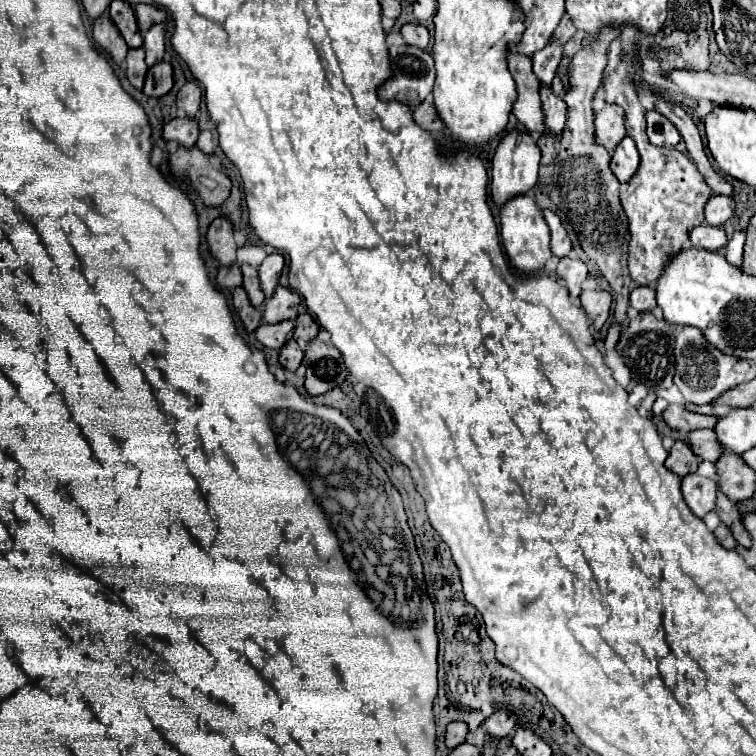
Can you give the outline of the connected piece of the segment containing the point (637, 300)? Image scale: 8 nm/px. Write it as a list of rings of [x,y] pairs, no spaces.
[[[638,286],[630,294],[630,306],[638,312],[648,312],[656,308],[656,290],[650,286]]]

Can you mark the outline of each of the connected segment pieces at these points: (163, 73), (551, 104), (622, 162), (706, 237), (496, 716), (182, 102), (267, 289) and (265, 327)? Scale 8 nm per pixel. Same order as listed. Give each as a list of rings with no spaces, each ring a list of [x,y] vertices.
[[[160,62],[148,70],[146,82],[144,82],[144,94],[146,96],[164,96],[174,86],[174,70],[170,62]]]
[[[542,84],[540,88],[540,98],[542,98],[542,108],[546,114],[546,126],[548,126],[548,134],[550,136],[558,136],[564,128],[566,122],[566,110],[568,106],[564,106],[562,96],[556,96],[550,84]]]
[[[626,136],[626,138],[620,142],[620,146],[614,150],[610,168],[612,168],[612,172],[616,174],[616,178],[620,180],[620,184],[626,184],[626,182],[630,182],[630,178],[636,174],[638,166],[640,166],[638,148],[636,148],[636,144],[632,142],[632,138]]]
[[[704,224],[704,226],[696,226],[690,230],[690,242],[694,248],[718,252],[718,250],[726,248],[728,236],[726,236],[724,228],[714,228],[714,226]]]
[[[496,710],[484,724],[484,732],[488,732],[492,738],[502,738],[508,736],[512,730],[516,730],[518,726],[518,718],[508,712],[508,710]]]
[[[186,82],[180,92],[178,92],[178,110],[180,114],[186,114],[186,116],[196,116],[198,108],[200,108],[200,102],[202,102],[202,90],[196,82]]]
[[[278,252],[270,254],[270,256],[260,264],[258,274],[260,274],[260,282],[262,282],[262,290],[264,290],[266,298],[272,298],[274,288],[276,288],[276,284],[278,284],[278,278],[280,278],[282,270],[284,270],[284,256],[278,254]]]
[[[284,320],[284,322],[278,322],[278,324],[262,324],[256,330],[256,338],[266,348],[280,350],[288,342],[294,326],[296,326],[296,322],[292,322],[292,320]]]

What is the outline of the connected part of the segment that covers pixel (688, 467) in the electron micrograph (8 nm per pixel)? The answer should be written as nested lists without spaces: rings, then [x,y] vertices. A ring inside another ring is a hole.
[[[676,442],[670,450],[668,460],[666,460],[666,468],[672,470],[674,474],[678,474],[680,478],[684,478],[684,476],[696,472],[698,460],[686,442]]]

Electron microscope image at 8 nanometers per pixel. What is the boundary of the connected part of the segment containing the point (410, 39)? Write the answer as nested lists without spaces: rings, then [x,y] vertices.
[[[416,22],[404,24],[404,26],[402,26],[402,36],[404,36],[404,42],[406,42],[406,44],[418,46],[418,48],[426,48],[428,42],[430,42],[428,28],[422,26],[422,24],[416,24]]]

